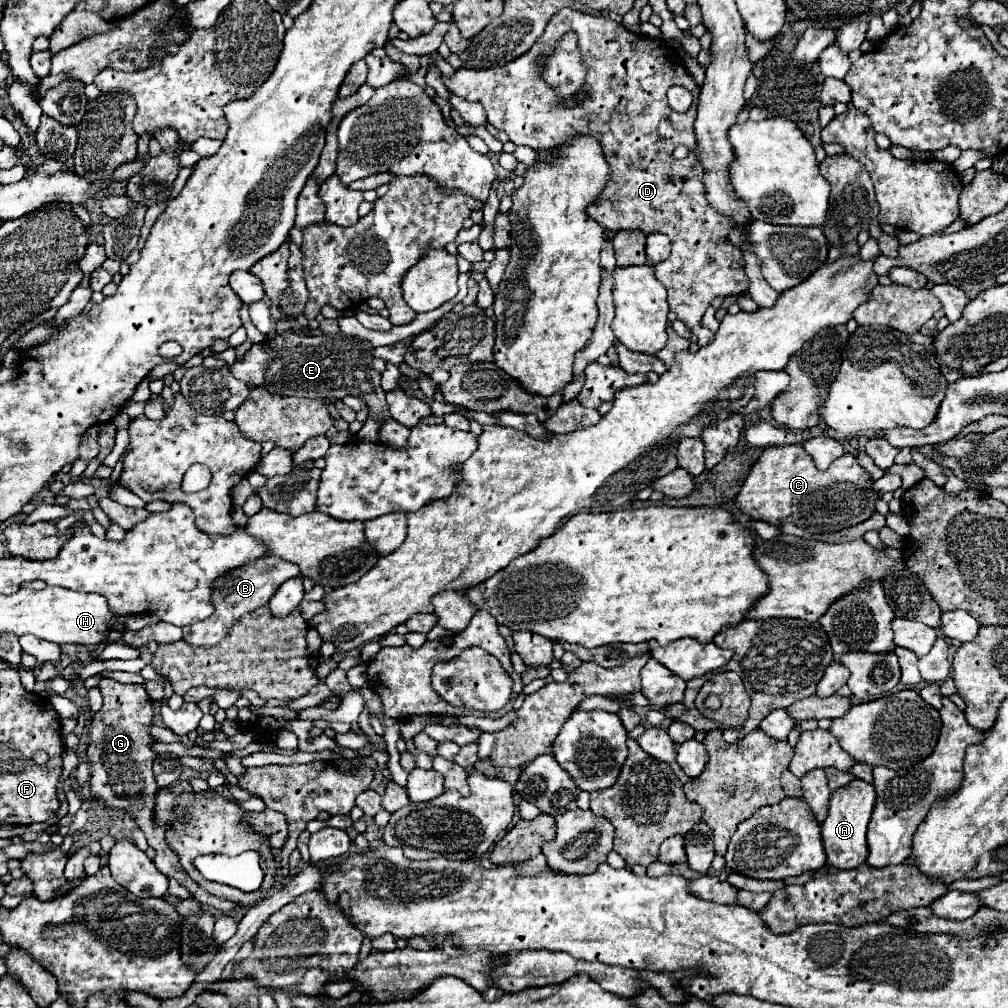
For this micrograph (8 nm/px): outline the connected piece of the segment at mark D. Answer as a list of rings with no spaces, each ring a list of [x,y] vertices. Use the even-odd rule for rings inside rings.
[[[563,8],[559,10],[545,26],[543,36],[531,46],[529,52],[523,56],[511,60],[509,64],[501,68],[483,68],[483,70],[469,70],[459,68],[453,78],[443,78],[449,92],[459,94],[461,98],[469,102],[483,104],[487,112],[487,122],[499,130],[503,130],[513,144],[531,146],[537,152],[551,150],[553,146],[559,146],[559,142],[575,136],[575,134],[591,134],[603,144],[605,158],[611,166],[611,182],[607,186],[607,192],[601,194],[601,198],[589,206],[589,214],[607,230],[627,230],[627,228],[639,228],[641,232],[661,232],[667,234],[671,240],[671,258],[655,266],[657,280],[667,288],[669,292],[669,306],[677,314],[677,318],[691,330],[691,334],[697,338],[699,346],[707,346],[713,340],[713,332],[701,324],[701,318],[705,310],[711,306],[713,298],[727,298],[727,296],[743,296],[749,290],[749,278],[745,274],[745,262],[739,248],[725,242],[725,236],[731,230],[731,218],[715,210],[707,202],[707,190],[703,184],[705,168],[697,154],[697,140],[693,134],[693,122],[695,122],[695,110],[697,110],[697,96],[699,86],[695,80],[687,74],[683,58],[677,54],[675,48],[671,48],[665,40],[653,40],[643,34],[629,32],[623,24],[603,18],[585,14],[579,10]],[[569,30],[575,30],[579,52],[583,58],[583,64],[587,68],[585,84],[575,96],[569,96],[573,100],[573,106],[567,106],[561,94],[555,92],[553,86],[549,86],[541,76],[541,60],[547,58],[559,44],[559,38],[563,38]],[[671,86],[683,86],[693,94],[691,110],[685,114],[677,114],[667,104],[667,90]],[[677,146],[685,146],[689,154],[683,160],[673,158],[673,150]],[[733,262],[741,262],[741,268],[731,268]]]

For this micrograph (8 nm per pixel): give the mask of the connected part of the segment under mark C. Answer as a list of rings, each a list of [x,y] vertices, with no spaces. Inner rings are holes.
[[[799,444],[769,446],[761,452],[759,460],[751,466],[739,494],[735,496],[735,506],[747,516],[751,516],[753,520],[763,520],[775,526],[793,522],[807,532],[839,532],[843,528],[867,520],[875,512],[875,490],[871,488],[871,484],[873,482],[869,480],[869,474],[857,464],[857,458],[853,454],[843,454],[827,470],[819,472],[811,456]]]

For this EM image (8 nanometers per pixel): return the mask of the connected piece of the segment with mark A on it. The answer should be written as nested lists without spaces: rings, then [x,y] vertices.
[[[853,780],[851,784],[831,794],[827,818],[821,822],[821,836],[823,836],[823,844],[827,852],[827,864],[831,864],[833,868],[853,870],[865,864],[869,854],[865,834],[867,834],[867,824],[869,824],[873,806],[875,806],[875,798],[877,794],[873,790],[873,784],[867,784],[863,780]]]

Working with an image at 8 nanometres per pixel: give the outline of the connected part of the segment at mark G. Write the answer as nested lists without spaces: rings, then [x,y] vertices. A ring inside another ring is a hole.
[[[103,678],[101,684],[101,694],[103,694],[103,706],[99,712],[95,712],[93,720],[91,720],[91,742],[87,748],[87,756],[91,762],[91,798],[99,800],[101,804],[109,806],[109,808],[123,808],[127,812],[131,812],[131,816],[135,818],[137,826],[143,830],[147,842],[151,848],[155,848],[157,856],[153,858],[155,866],[167,876],[167,878],[175,878],[183,888],[189,890],[189,894],[203,906],[215,908],[221,914],[227,914],[235,910],[237,904],[231,900],[211,896],[209,892],[205,892],[199,884],[195,884],[187,872],[181,870],[179,866],[179,858],[175,856],[175,852],[167,846],[165,842],[165,826],[153,826],[151,818],[153,818],[153,804],[155,804],[155,792],[157,792],[157,784],[155,778],[151,774],[151,764],[155,760],[155,752],[149,748],[149,744],[153,742],[153,738],[147,734],[147,726],[151,724],[151,716],[153,716],[153,708],[151,708],[151,700],[145,694],[141,684],[121,684],[109,678]]]

